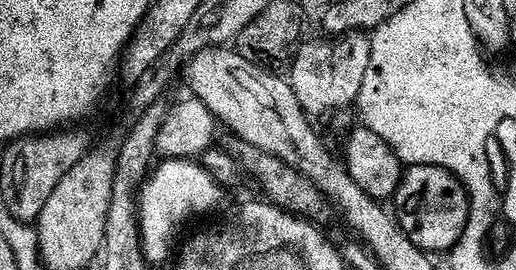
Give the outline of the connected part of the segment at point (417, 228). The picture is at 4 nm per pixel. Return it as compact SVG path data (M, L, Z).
M414 164L404 169L391 204L397 207L395 219L401 233L426 254L452 253L460 244L469 221L469 197L460 180L443 168L426 164Z

